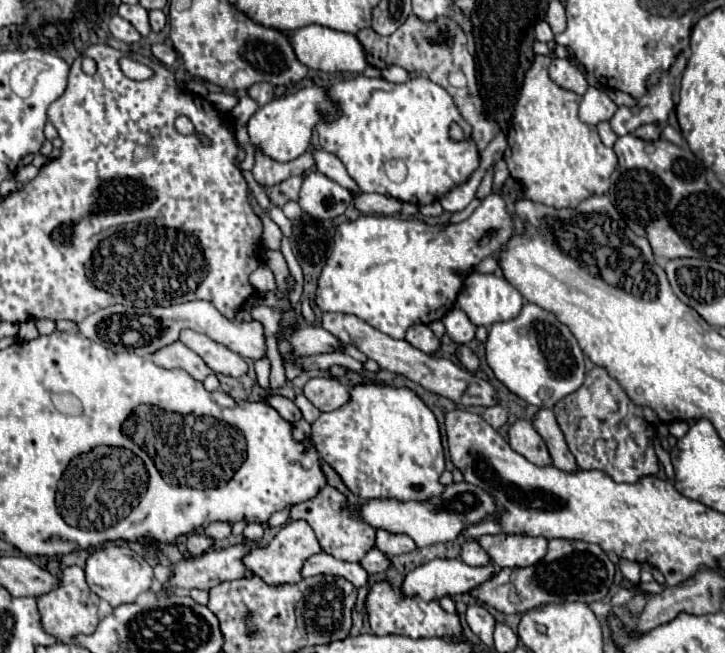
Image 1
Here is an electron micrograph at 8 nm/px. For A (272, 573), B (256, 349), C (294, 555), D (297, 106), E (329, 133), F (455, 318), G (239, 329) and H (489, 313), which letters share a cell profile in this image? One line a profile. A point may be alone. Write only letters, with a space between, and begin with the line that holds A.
A C
B G
D
E
F
H

